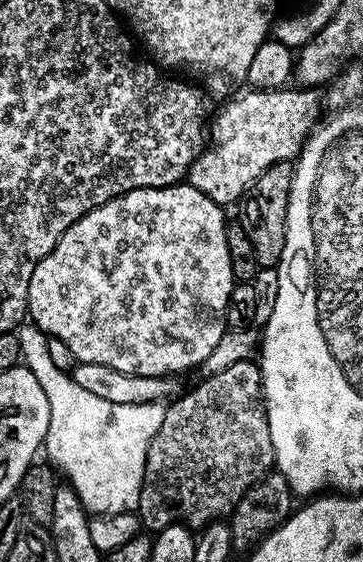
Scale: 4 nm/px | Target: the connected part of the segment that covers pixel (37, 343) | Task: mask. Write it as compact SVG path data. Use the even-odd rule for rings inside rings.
M21 325L18 333L23 365L34 372L42 392L46 392L46 400L50 400L50 428L42 447L43 453L48 453L47 461L69 478L65 479L89 515L135 511L140 505L146 452L150 440L162 428L165 403L114 404L102 400L76 384L69 371L60 370L50 360L49 337L37 326Z

